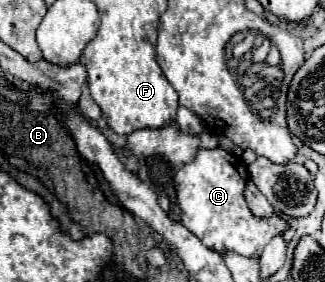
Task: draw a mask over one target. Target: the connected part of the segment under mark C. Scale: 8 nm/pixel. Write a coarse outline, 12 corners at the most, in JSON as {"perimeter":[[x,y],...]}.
{"perimeter":[[199,150],[175,172],[181,224],[207,248],[259,258],[289,228],[253,216],[247,166]]}

